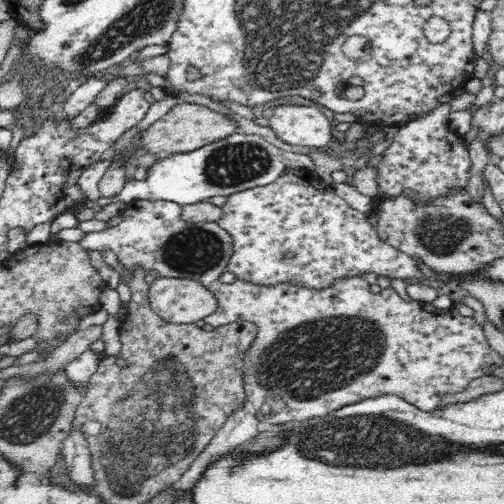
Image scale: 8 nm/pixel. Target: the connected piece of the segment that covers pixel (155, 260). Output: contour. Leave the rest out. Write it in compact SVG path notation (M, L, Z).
M174 201L132 202L122 221L100 232L84 233L77 243L90 252L115 254L122 271L134 275L137 271L158 272L163 278L190 278L206 287L218 282L232 254L232 237L215 222L190 224L180 218L181 206Z

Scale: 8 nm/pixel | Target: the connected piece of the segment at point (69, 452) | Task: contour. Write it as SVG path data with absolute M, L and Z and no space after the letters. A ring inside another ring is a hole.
M79 430L72 432L66 442L64 442L64 450L62 454L66 456L66 464L70 466L70 474L72 480L82 486L82 488L90 488L92 484L92 470L90 470L90 450L86 446L86 442L80 438Z

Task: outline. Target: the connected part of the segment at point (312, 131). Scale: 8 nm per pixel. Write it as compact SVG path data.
M280 105L265 121L276 136L294 146L307 146L322 150L328 148L330 140L330 120L313 106Z

